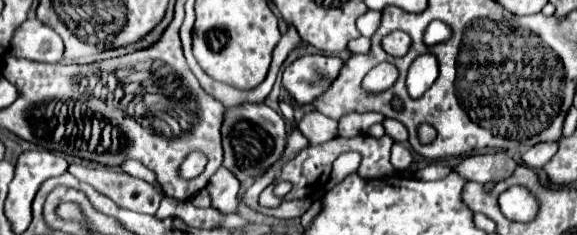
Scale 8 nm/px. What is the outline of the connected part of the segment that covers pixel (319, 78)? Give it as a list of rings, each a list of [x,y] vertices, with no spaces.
[[[304,55],[284,69],[282,87],[298,105],[308,105],[332,85],[342,65],[336,55]]]

